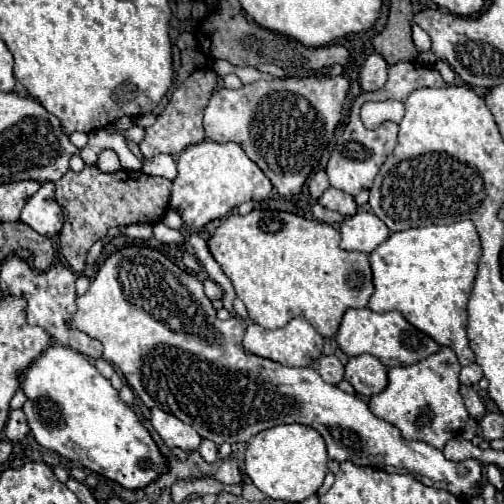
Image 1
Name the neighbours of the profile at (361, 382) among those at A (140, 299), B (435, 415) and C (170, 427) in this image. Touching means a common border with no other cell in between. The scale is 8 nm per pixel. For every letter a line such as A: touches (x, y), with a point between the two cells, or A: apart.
A: touches (359, 395)
B: touches (384, 388)
C: apart

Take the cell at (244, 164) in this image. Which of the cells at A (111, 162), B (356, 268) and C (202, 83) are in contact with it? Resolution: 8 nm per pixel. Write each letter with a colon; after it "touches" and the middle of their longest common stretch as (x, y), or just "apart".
A: apart
B: touches (225, 216)
C: touches (189, 145)

